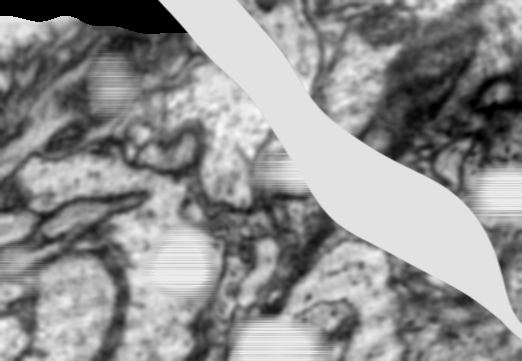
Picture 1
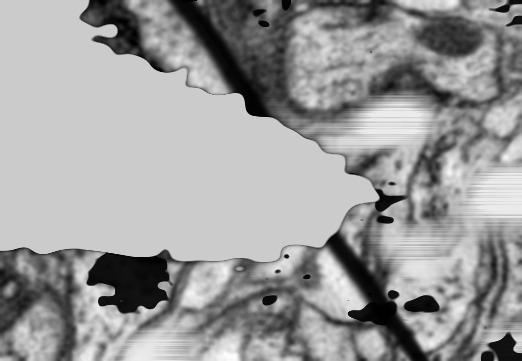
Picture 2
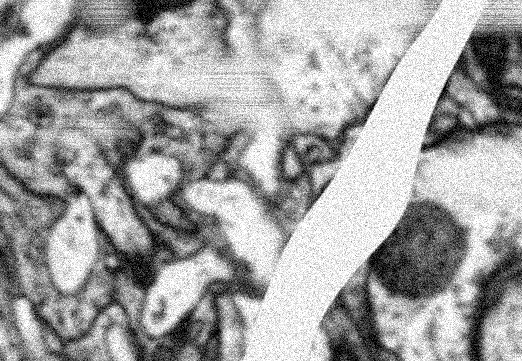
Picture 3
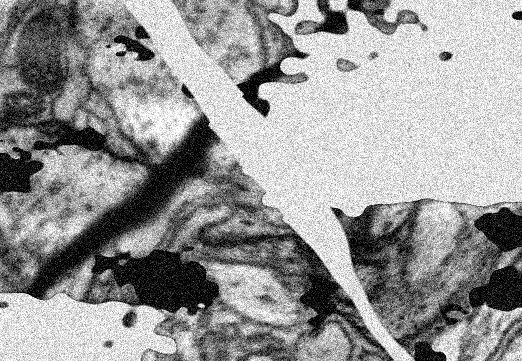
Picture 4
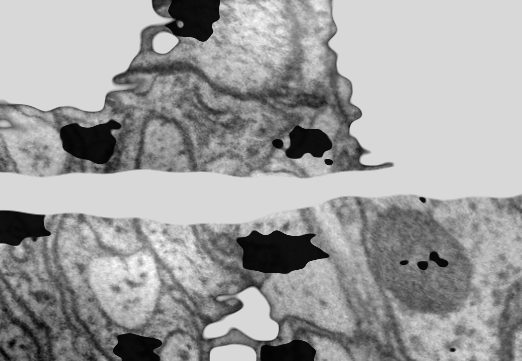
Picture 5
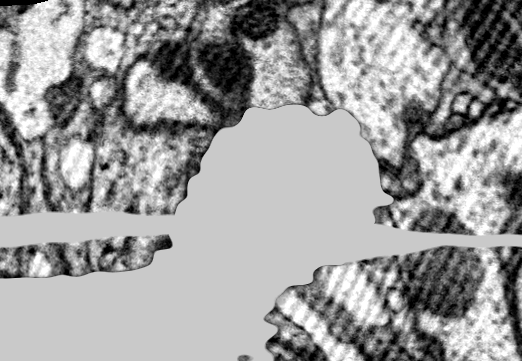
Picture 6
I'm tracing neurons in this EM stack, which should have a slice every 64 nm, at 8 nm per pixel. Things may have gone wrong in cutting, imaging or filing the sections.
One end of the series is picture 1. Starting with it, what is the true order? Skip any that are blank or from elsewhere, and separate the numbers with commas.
1, 6, 4, 3, 5, 2

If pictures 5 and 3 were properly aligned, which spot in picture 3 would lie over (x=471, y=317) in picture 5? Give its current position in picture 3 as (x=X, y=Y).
(x=448, y=308)

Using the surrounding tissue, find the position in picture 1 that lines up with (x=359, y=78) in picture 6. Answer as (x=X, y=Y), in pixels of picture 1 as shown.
(x=243, y=111)

